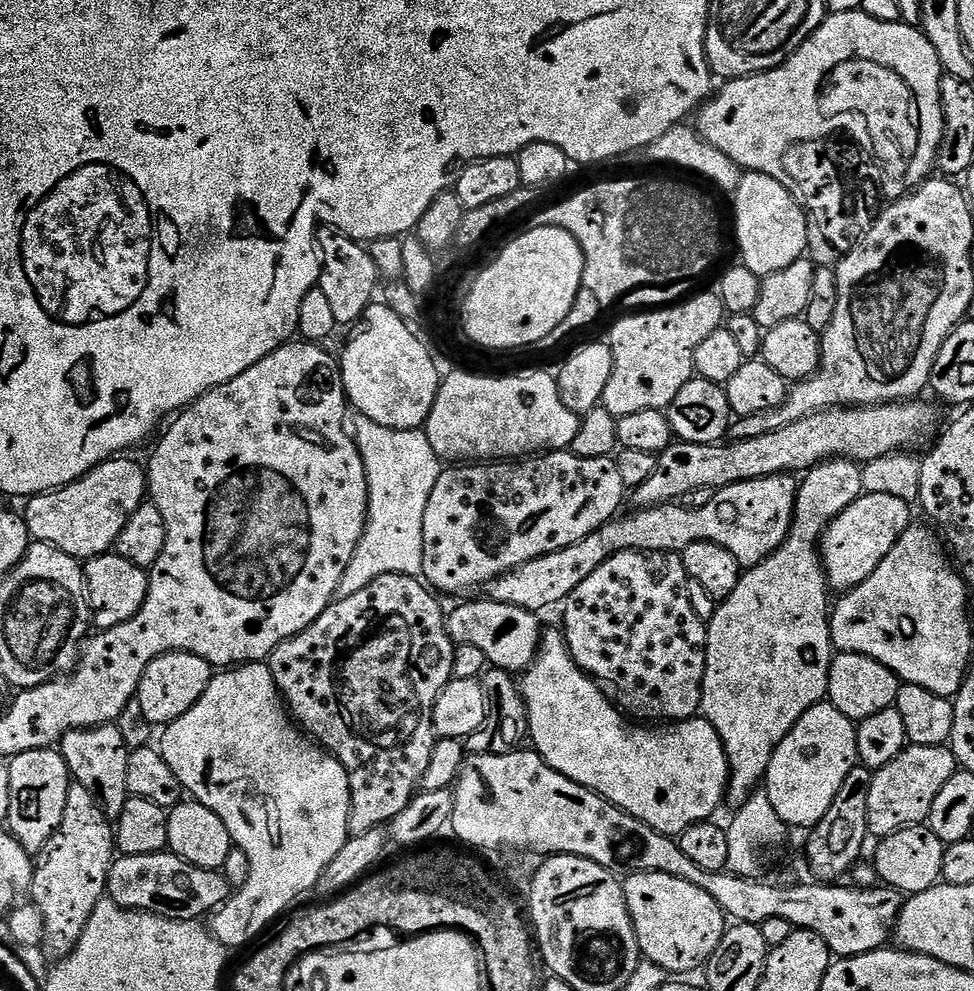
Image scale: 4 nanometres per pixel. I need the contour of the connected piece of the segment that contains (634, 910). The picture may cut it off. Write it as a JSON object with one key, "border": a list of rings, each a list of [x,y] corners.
{"border":[[[633,872],[622,883],[641,957],[662,966],[666,974],[703,969],[726,931],[726,917],[718,902],[706,890],[661,872]]]}

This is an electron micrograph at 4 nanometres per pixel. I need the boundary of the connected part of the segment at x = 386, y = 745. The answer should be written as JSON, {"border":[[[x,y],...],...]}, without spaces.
{"border":[[[386,574],[370,582],[366,590],[358,590],[358,594],[350,594],[350,598],[339,598],[329,604],[328,609],[309,628],[282,642],[272,651],[270,667],[274,674],[276,689],[279,690],[295,723],[321,748],[331,752],[336,761],[348,772],[352,799],[352,809],[348,815],[348,831],[351,835],[361,836],[375,828],[391,825],[392,819],[402,814],[402,810],[406,810],[406,806],[416,795],[426,774],[426,766],[430,766],[430,754],[434,754],[434,746],[438,739],[432,725],[432,711],[438,694],[442,694],[442,690],[454,678],[452,663],[456,653],[456,645],[453,644],[444,625],[446,608],[443,608],[436,599],[437,593],[423,579],[402,574]]]}

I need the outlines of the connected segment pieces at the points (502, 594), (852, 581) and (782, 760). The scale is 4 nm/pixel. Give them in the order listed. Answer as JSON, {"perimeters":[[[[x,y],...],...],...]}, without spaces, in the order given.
{"perimeters":[[[[781,474],[731,484],[716,490],[707,506],[701,508],[684,508],[680,503],[673,502],[660,504],[657,508],[632,510],[629,516],[617,515],[598,530],[594,530],[594,534],[586,534],[586,538],[566,546],[563,550],[554,550],[545,556],[527,560],[525,564],[520,564],[514,570],[502,574],[497,580],[492,580],[486,586],[487,599],[540,614],[543,613],[543,608],[548,608],[551,604],[563,605],[565,598],[574,594],[574,590],[578,590],[578,586],[582,586],[582,582],[586,582],[586,578],[590,578],[590,574],[594,574],[594,570],[598,570],[598,566],[602,566],[602,562],[614,558],[614,554],[631,551],[683,553],[686,546],[699,540],[714,542],[718,546],[730,550],[730,554],[734,554],[741,569],[753,568],[766,558],[770,558],[770,554],[777,552],[784,539],[790,534],[792,521],[796,514],[796,489],[798,487],[797,481],[792,480],[795,479],[791,475]]],[[[861,494],[853,504],[846,506],[838,518],[834,518],[824,529],[820,537],[818,551],[824,565],[824,575],[828,577],[829,589],[843,594],[858,587],[894,550],[894,542],[902,538],[902,534],[913,523],[913,505],[902,498],[889,494]]],[[[827,702],[806,710],[770,758],[766,791],[774,810],[778,810],[778,818],[782,818],[782,822],[792,830],[813,828],[824,817],[826,810],[830,810],[834,794],[842,790],[846,774],[850,774],[857,764],[856,724],[853,720]]]]}

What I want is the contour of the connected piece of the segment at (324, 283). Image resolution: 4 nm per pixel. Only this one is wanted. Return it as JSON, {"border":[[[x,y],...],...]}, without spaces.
{"border":[[[321,227],[316,233],[315,241],[322,257],[318,286],[330,302],[337,325],[355,325],[377,299],[376,283],[381,283],[382,280],[378,266],[374,266],[374,258],[370,258],[367,247],[361,241],[353,240],[337,228]]]}

